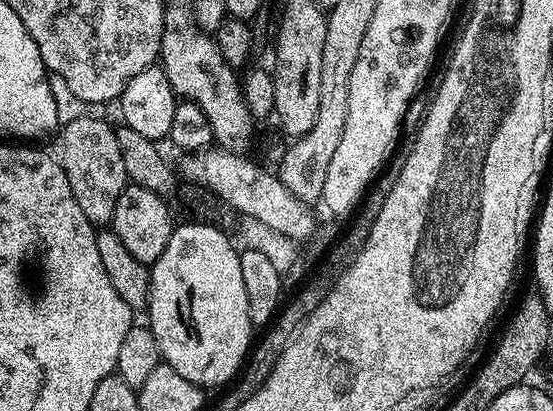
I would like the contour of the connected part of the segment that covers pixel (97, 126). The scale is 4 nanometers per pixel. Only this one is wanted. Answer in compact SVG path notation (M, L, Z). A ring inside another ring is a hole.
M103 117L79 118L63 123L60 134L60 167L66 172L66 180L70 180L70 192L74 192L74 200L78 200L78 208L86 212L86 220L92 222L93 227L104 228L111 223L114 208L118 204L118 196L122 196L124 187L129 185L126 164L122 164L122 148L116 139L113 123L103 122Z

